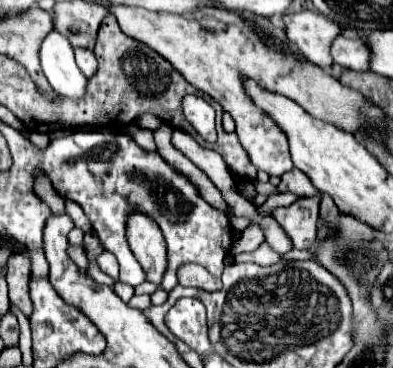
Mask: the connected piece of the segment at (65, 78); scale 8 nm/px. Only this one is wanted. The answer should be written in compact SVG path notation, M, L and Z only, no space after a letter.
M52 30L40 46L42 72L48 78L54 92L68 98L80 98L86 88L86 76L80 72L74 60L74 52L66 36Z

